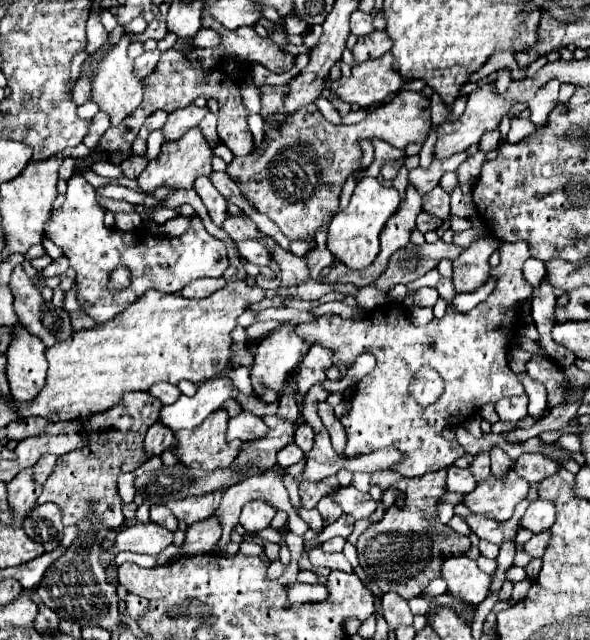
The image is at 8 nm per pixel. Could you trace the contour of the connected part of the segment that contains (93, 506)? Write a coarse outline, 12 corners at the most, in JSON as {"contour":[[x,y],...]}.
{"contour":[[129,392],[83,422],[37,504],[63,524],[123,524],[117,478],[147,462],[163,404]]}

